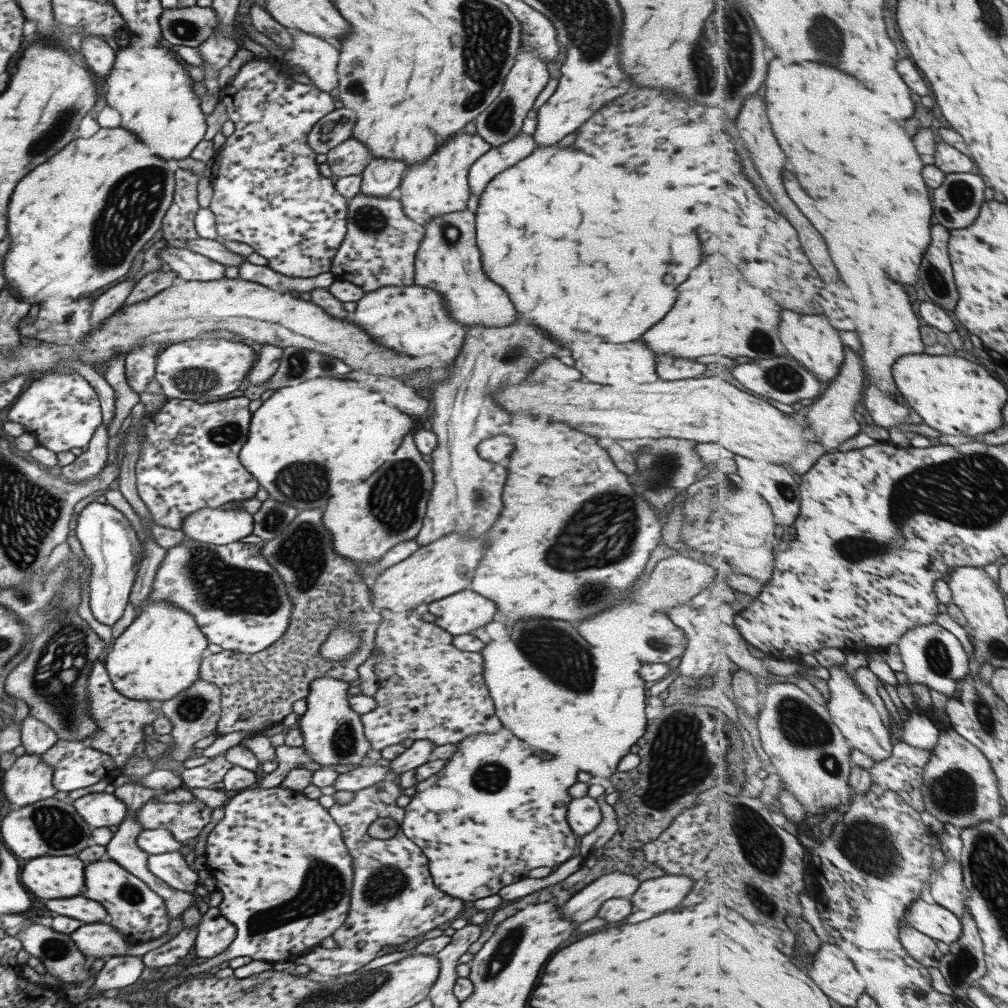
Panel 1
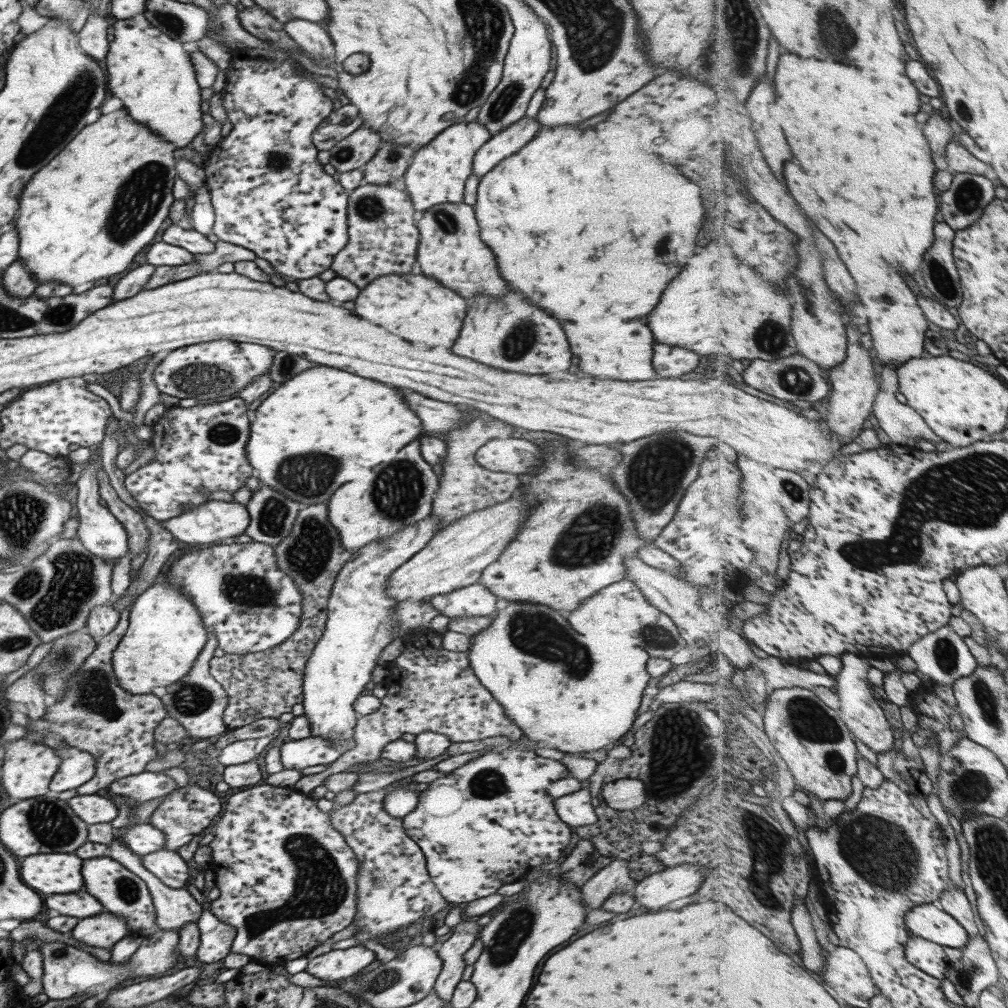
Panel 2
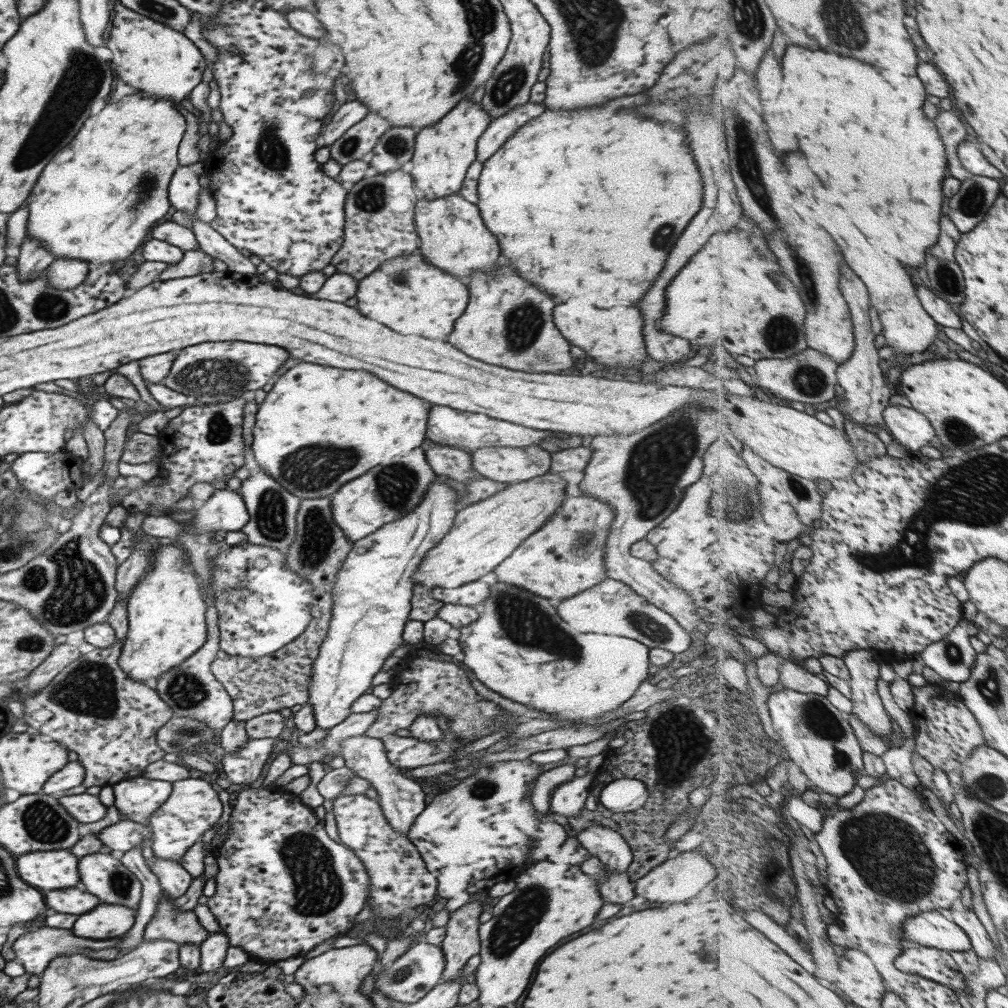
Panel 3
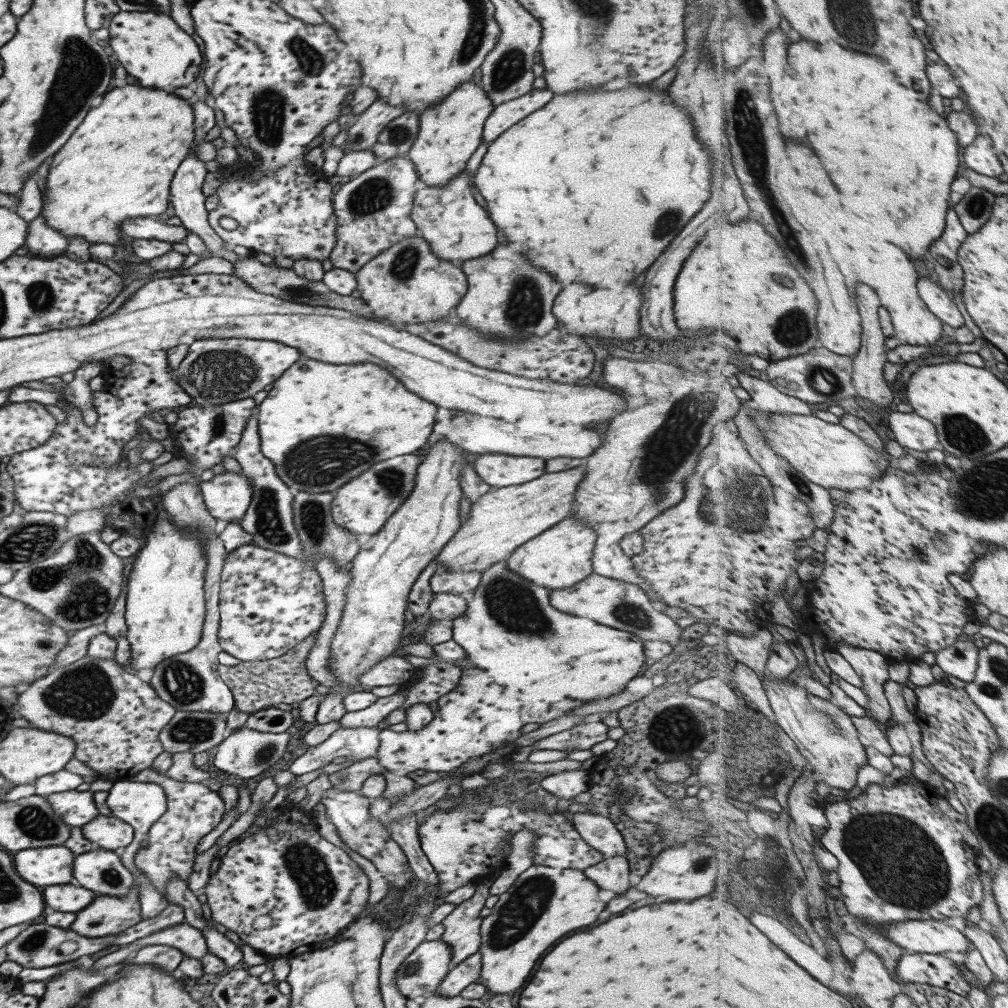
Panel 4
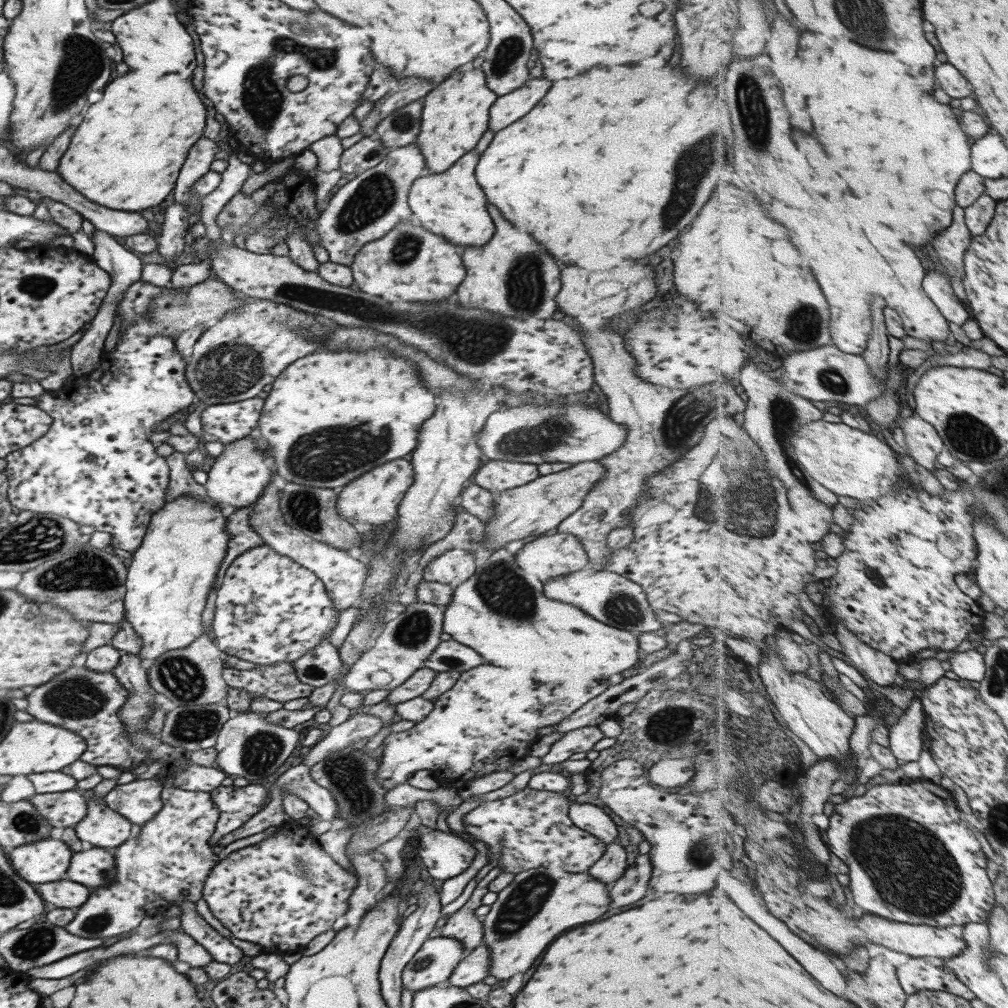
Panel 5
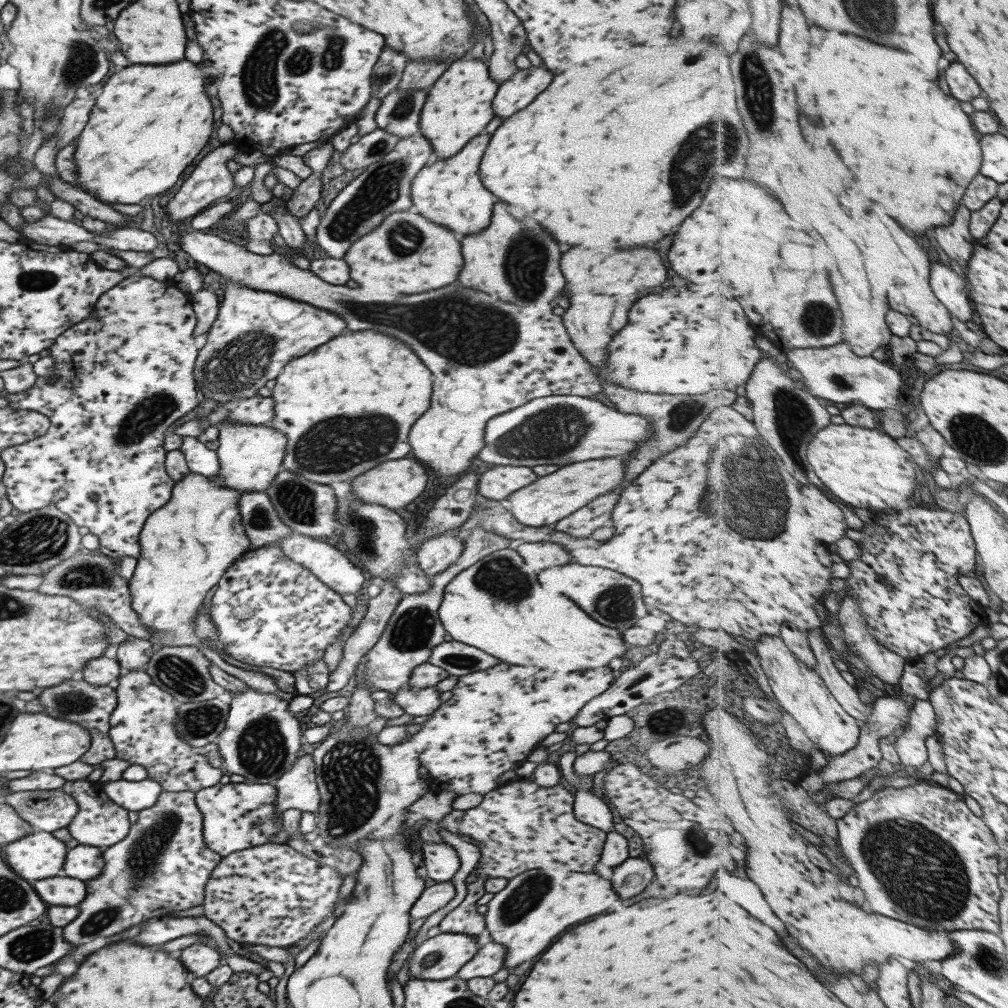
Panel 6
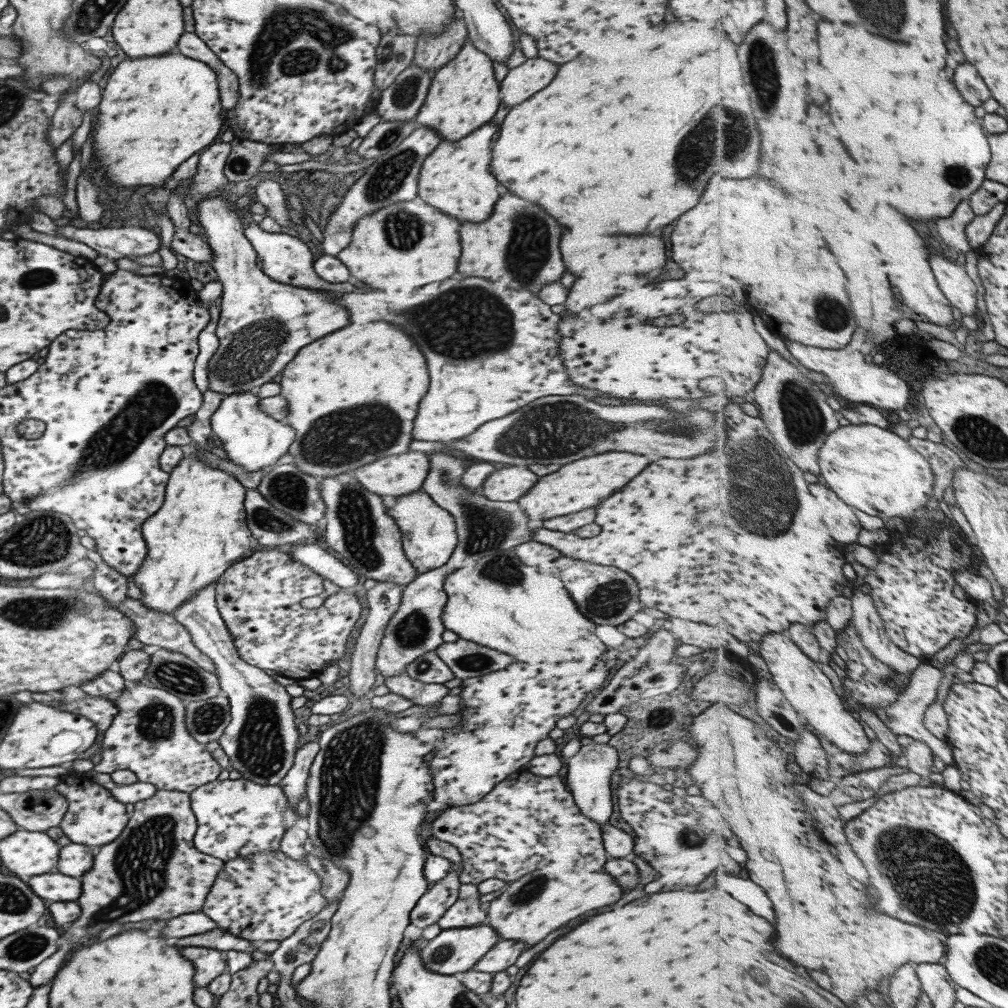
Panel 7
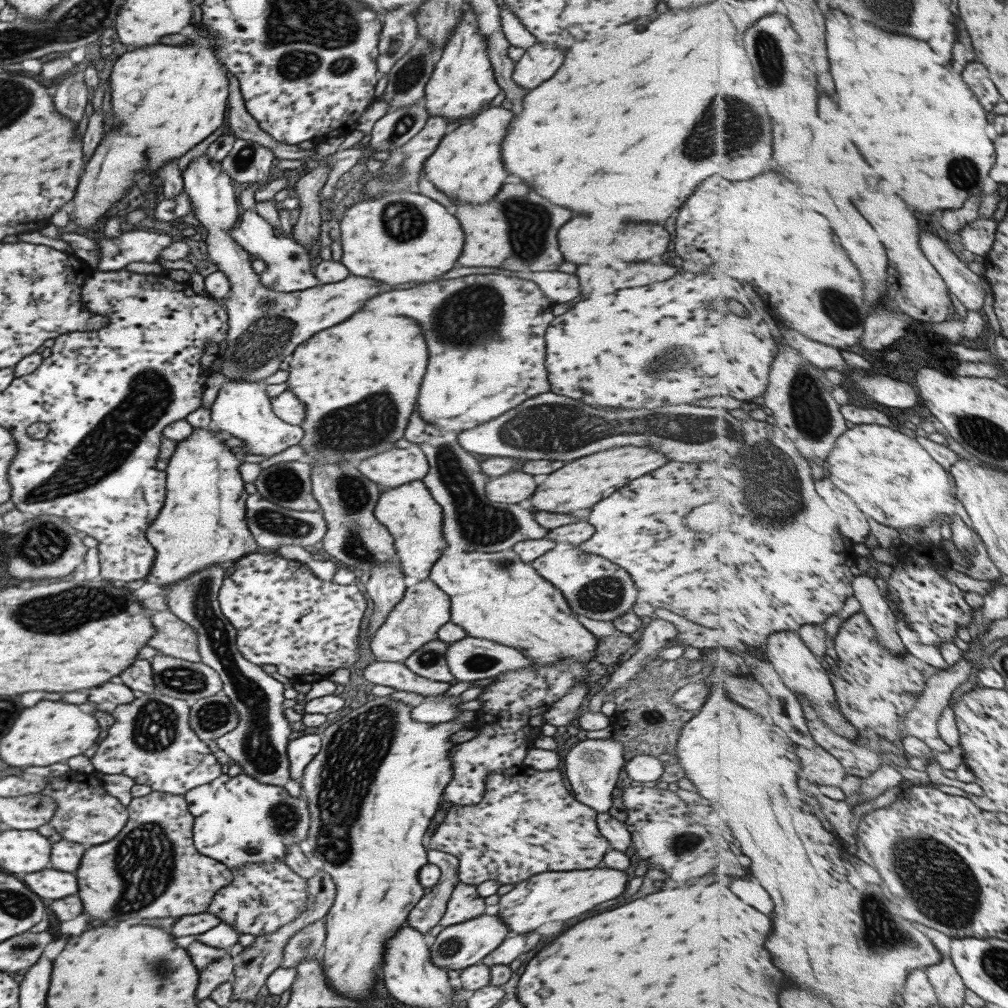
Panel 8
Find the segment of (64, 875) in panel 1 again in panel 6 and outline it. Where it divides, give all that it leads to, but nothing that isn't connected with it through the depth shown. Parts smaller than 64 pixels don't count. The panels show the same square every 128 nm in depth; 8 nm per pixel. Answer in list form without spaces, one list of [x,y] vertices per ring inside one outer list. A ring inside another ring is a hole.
[[[33,831],[3,846],[7,866],[23,880],[33,882],[57,876],[63,866],[66,846],[52,833]]]

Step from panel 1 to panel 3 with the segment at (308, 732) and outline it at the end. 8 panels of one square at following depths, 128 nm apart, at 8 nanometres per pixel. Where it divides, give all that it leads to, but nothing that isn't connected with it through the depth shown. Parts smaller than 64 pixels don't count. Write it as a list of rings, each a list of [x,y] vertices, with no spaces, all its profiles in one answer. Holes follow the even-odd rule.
[[[435,475],[413,510],[401,518],[382,524],[375,532],[352,543],[331,588],[332,605],[328,629],[312,662],[312,675],[307,687],[307,703],[313,709],[317,727],[329,730],[351,713],[351,703],[371,687],[371,678],[379,671],[385,658],[402,646],[409,653],[413,651],[427,659],[455,663],[468,675],[470,686],[479,697],[495,703],[513,716],[521,716],[523,722],[531,718],[553,719],[547,713],[488,690],[476,680],[473,672],[460,659],[455,661],[447,654],[434,653],[438,651],[436,646],[425,648],[423,641],[408,644],[402,639],[402,630],[410,612],[413,586],[411,575],[417,571],[425,552],[435,547],[447,534],[456,511],[456,494],[453,488]]]

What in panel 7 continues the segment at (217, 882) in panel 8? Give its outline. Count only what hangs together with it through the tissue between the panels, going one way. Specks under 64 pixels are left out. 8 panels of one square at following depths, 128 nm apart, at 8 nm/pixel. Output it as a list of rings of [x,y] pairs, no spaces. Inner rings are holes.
[[[156,790],[152,797],[133,803],[133,812],[128,818],[123,830],[106,845],[100,846],[97,853],[92,856],[91,866],[81,876],[81,894],[77,898],[81,906],[81,916],[73,922],[71,936],[65,946],[61,946],[55,954],[45,958],[26,975],[26,981],[33,987],[49,984],[49,980],[55,976],[57,968],[63,964],[65,956],[75,944],[85,942],[87,938],[97,936],[103,928],[113,922],[139,922],[140,920],[169,920],[180,914],[189,914],[202,910],[207,893],[212,887],[213,881],[224,862],[218,858],[199,852],[193,844],[192,838],[196,831],[196,818],[190,809],[188,793],[179,791]]]

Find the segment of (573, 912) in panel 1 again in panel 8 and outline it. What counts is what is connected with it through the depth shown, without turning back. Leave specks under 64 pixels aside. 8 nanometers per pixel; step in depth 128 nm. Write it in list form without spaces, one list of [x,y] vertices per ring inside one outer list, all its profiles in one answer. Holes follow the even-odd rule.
[[[609,738],[584,739],[573,744],[563,758],[565,778],[573,791],[573,798],[590,806],[597,813],[607,813],[611,806],[611,792],[617,782],[617,774],[624,766],[623,745]]]

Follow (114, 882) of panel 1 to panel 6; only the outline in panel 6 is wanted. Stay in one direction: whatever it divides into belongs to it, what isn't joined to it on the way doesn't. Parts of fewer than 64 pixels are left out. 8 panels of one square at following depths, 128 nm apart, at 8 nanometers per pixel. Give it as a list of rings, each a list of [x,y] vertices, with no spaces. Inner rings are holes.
[[[77,845],[67,849],[65,862],[63,862],[63,874],[69,878],[79,880],[91,880],[91,876],[98,875],[102,869],[102,856],[99,847]]]

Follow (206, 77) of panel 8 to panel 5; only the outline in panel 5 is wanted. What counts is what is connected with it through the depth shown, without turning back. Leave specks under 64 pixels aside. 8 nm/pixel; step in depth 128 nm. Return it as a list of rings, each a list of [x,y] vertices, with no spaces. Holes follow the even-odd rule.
[[[132,70],[127,72],[125,76],[119,76],[115,80],[111,80],[105,88],[103,88],[103,96],[99,102],[91,104],[83,116],[83,122],[77,126],[73,138],[69,141],[68,147],[58,160],[55,172],[69,185],[72,186],[81,197],[87,202],[93,202],[99,207],[118,210],[137,212],[150,207],[158,206],[163,202],[164,198],[174,189],[179,169],[185,162],[189,149],[195,144],[201,136],[205,128],[205,106],[201,103],[197,92],[191,86],[192,78],[183,78],[181,74],[151,74],[151,70]]]

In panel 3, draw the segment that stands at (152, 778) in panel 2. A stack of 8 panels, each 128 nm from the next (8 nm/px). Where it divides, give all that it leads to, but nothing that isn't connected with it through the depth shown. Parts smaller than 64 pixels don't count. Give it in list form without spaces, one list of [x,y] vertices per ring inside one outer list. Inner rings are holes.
[[[142,775],[116,782],[112,787],[112,804],[118,814],[135,823],[144,824],[169,796],[171,782],[151,780]]]

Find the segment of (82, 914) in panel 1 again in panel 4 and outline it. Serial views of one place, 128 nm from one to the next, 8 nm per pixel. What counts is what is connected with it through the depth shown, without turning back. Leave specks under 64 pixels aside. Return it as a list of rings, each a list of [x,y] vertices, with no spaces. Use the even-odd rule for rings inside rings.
[[[71,884],[47,886],[41,894],[43,894],[45,904],[59,912],[79,912],[93,898],[91,890],[85,890],[81,886],[71,886]]]

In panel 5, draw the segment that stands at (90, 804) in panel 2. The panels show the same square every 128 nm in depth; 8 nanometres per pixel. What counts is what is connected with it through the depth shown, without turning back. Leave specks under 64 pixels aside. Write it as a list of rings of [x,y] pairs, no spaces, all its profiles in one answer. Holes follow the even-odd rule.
[[[74,789],[58,793],[33,793],[26,801],[52,828],[73,827],[86,811],[85,799]]]

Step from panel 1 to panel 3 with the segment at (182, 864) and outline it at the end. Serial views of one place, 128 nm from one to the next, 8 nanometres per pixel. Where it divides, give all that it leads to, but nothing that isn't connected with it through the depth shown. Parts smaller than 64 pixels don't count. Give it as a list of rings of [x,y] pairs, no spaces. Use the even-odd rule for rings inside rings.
[[[151,839],[143,840],[142,857],[151,872],[158,878],[162,892],[170,898],[177,898],[185,894],[190,885],[190,874],[178,863],[177,860],[159,860],[152,855],[150,846]]]

